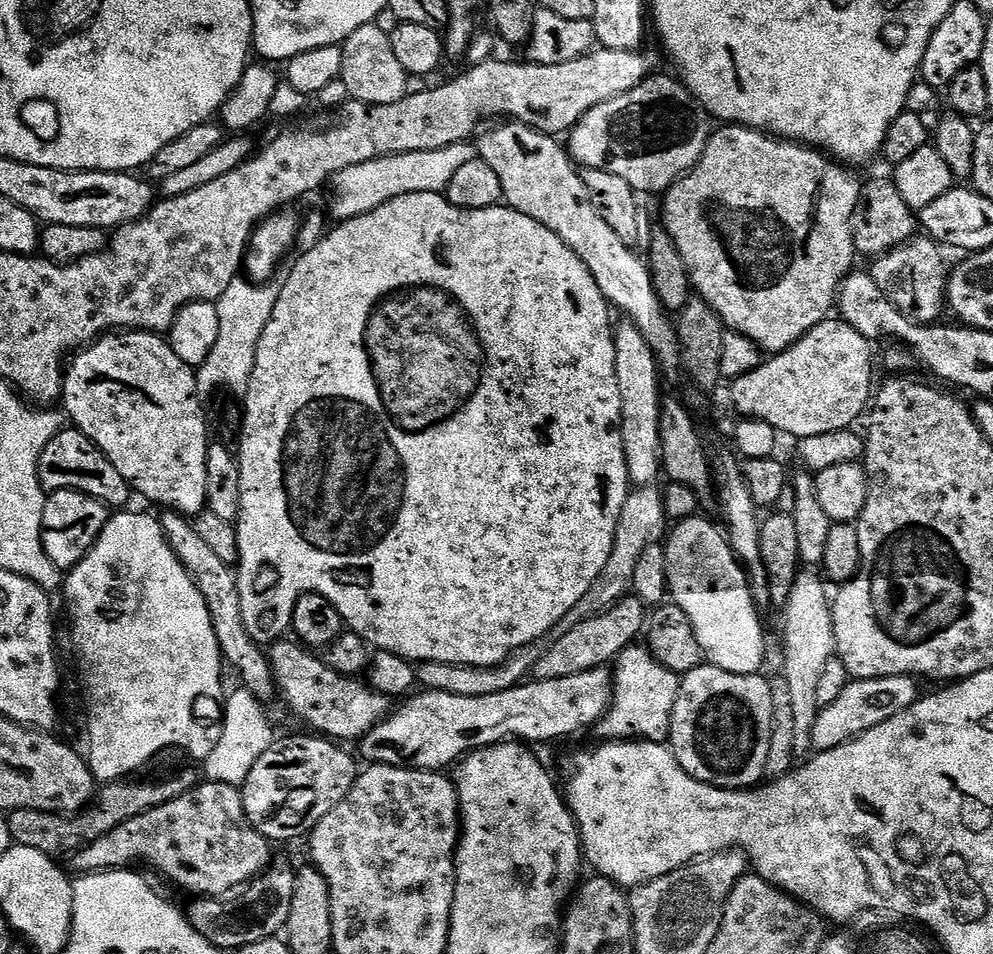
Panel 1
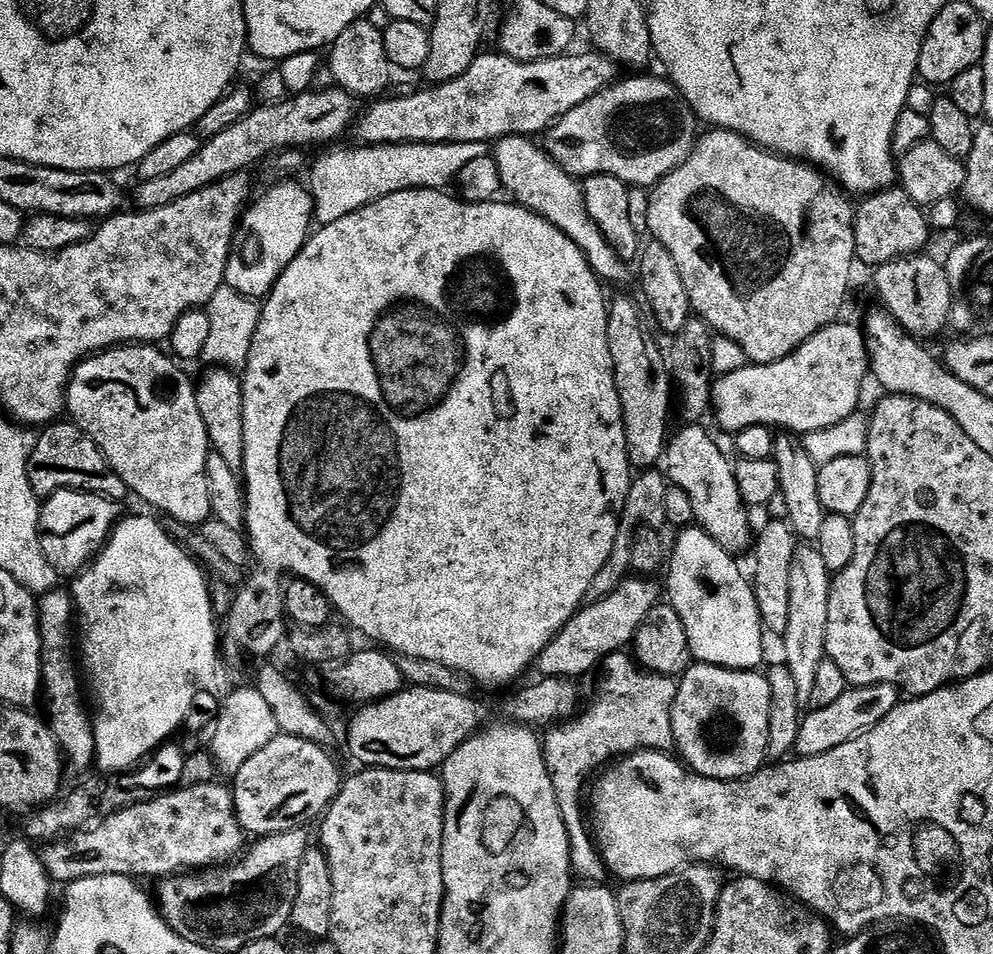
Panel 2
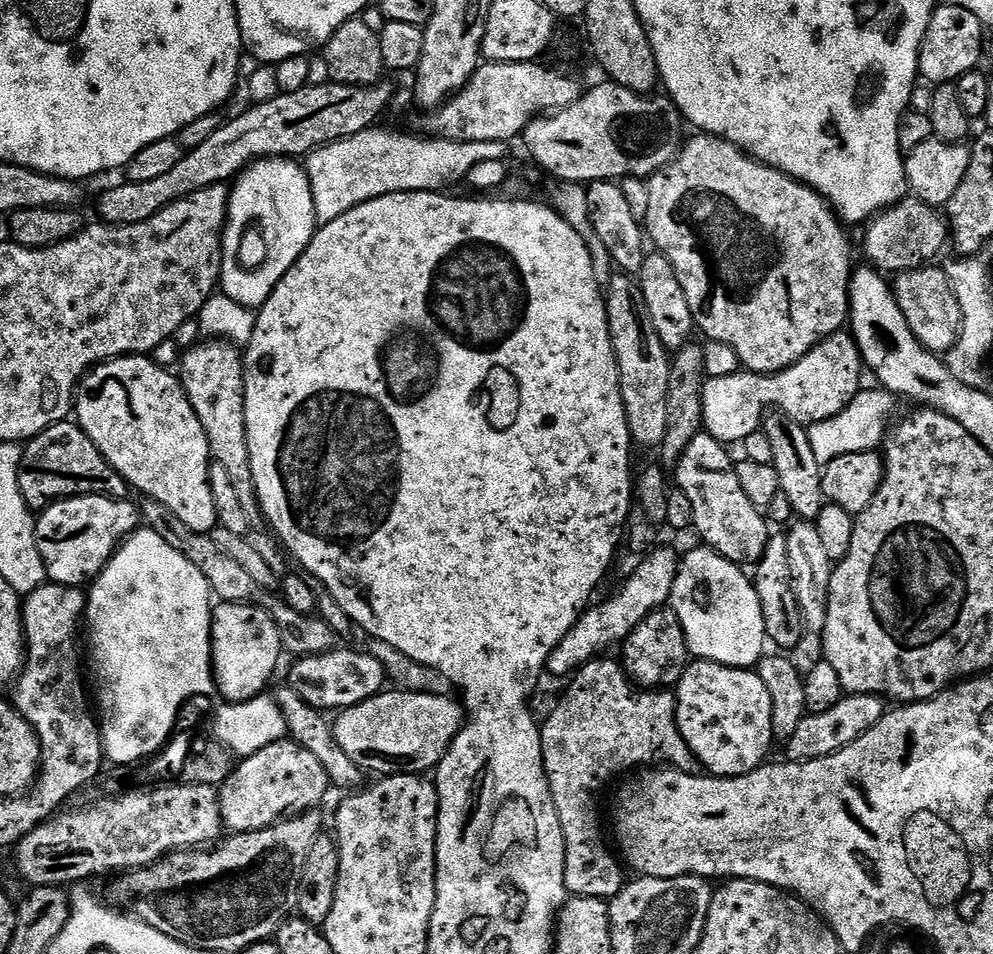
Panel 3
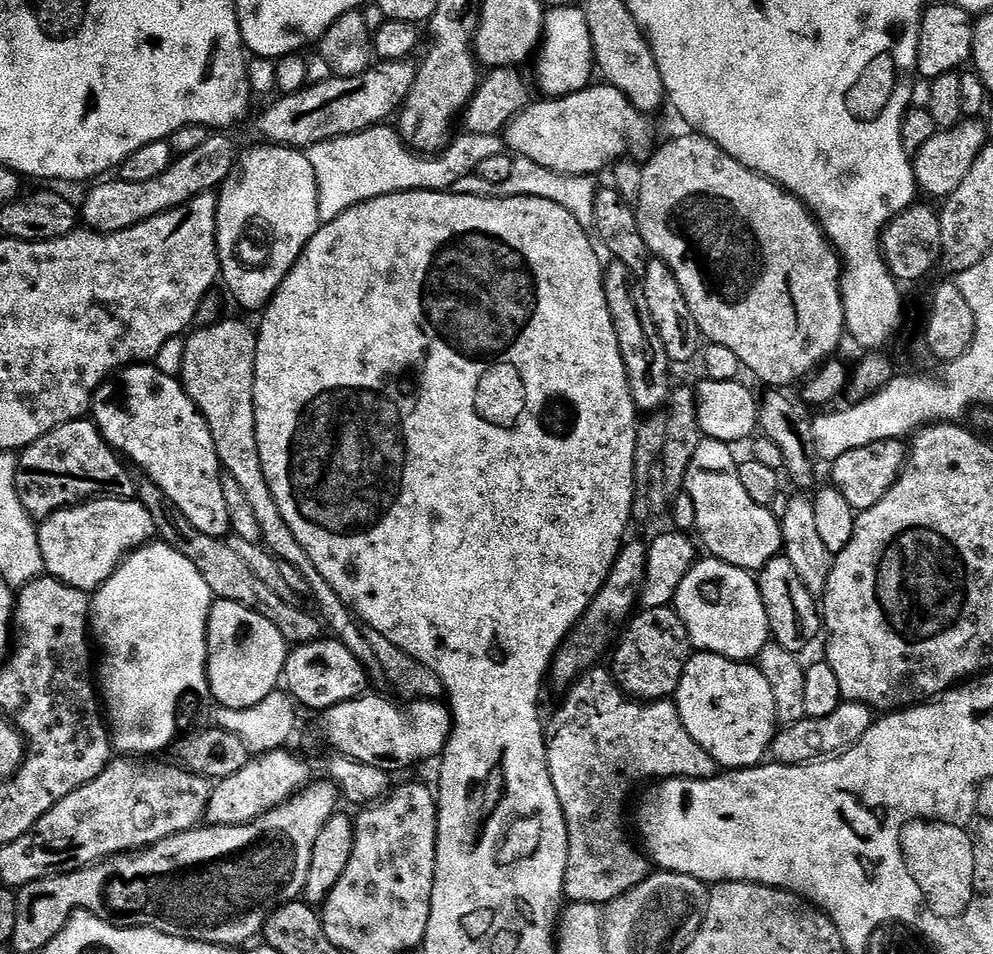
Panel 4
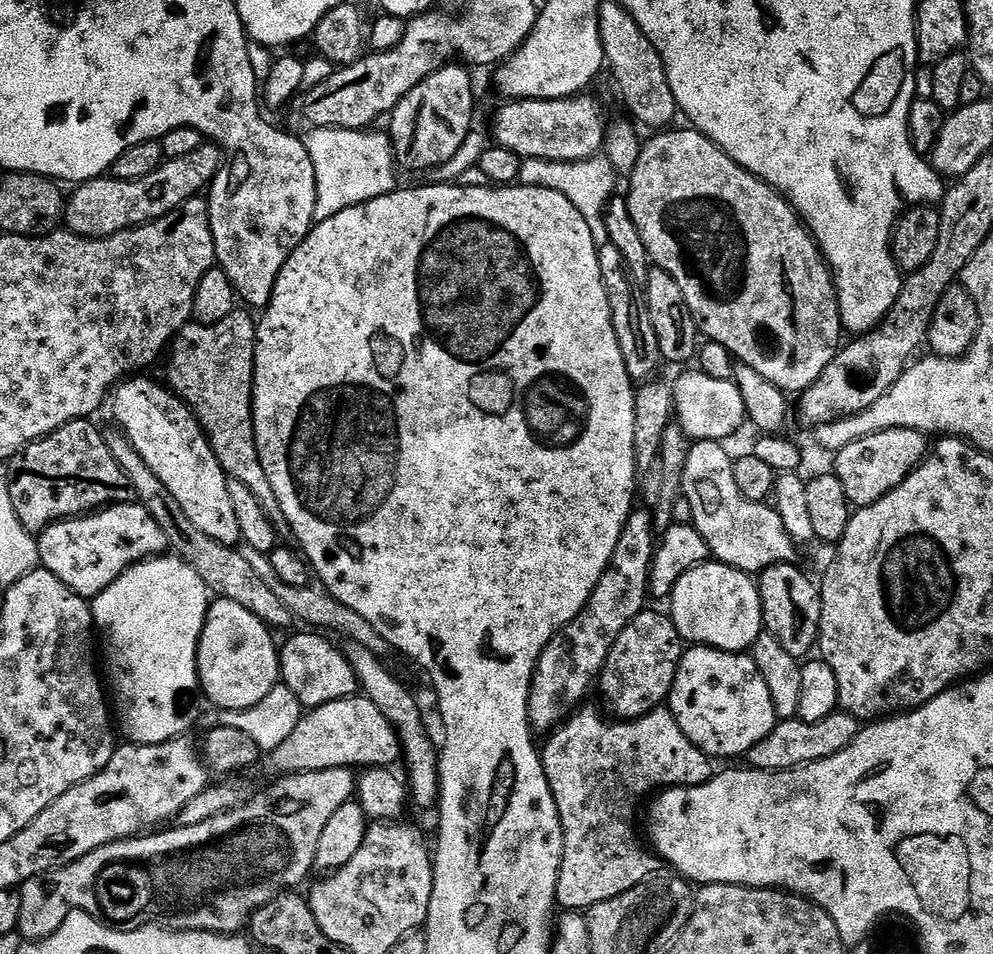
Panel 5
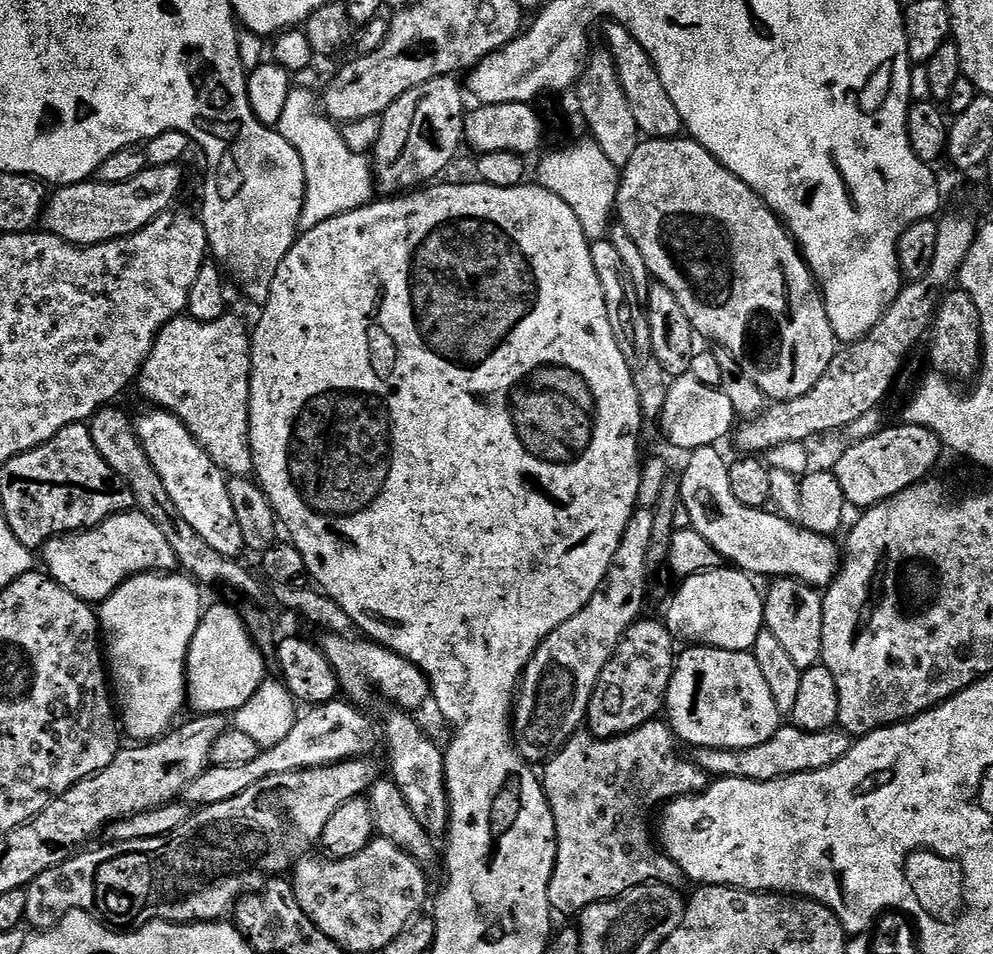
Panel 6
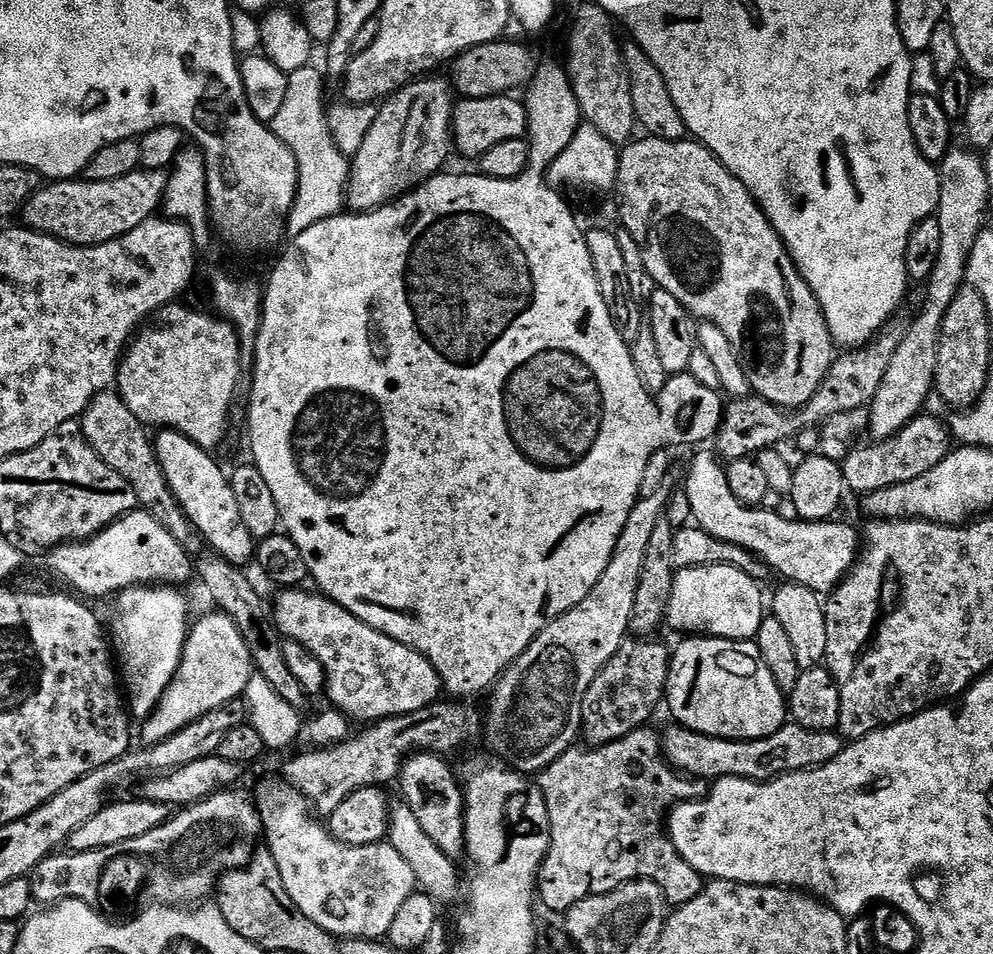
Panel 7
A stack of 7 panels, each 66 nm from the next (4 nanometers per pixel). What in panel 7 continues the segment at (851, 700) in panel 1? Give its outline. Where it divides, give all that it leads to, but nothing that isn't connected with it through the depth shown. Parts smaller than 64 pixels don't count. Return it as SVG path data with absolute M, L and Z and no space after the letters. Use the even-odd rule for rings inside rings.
M785 723L764 740L723 740L703 736L688 728L671 726L662 732L664 759L673 769L692 778L715 782L721 776L733 776L743 780L775 780L787 772L802 772L805 768L820 768L830 762L842 750L842 740L835 731L819 732L797 728L795 723Z

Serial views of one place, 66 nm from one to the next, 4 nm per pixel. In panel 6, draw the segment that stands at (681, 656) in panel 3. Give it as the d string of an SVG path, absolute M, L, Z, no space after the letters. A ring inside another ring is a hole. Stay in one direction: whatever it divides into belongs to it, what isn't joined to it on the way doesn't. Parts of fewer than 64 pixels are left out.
M641 618L624 631L624 638L606 662L588 703L586 728L591 735L621 736L661 715L668 699L670 678L676 669L678 648L675 646L672 631L663 619Z

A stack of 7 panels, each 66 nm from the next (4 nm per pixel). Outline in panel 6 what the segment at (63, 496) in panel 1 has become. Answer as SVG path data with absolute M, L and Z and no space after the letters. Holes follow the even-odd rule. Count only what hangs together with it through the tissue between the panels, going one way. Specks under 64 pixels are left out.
M129 510L107 516L93 528L79 532L65 532L52 536L42 549L43 571L58 586L70 590L74 598L98 606L125 580L145 572L168 574L177 567L174 550L166 542L166 534L154 526L152 519L142 511Z

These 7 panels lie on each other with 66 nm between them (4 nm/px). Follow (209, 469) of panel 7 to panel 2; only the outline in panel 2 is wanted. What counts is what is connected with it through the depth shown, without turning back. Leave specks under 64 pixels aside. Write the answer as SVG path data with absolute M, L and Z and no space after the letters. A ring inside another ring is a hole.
M126 344L98 352L80 361L68 382L66 412L100 447L108 465L126 482L129 493L145 500L152 508L161 508L169 521L199 526L213 519L208 485L207 456L210 451L206 422L198 410L197 385L183 372L167 351L159 352L151 344Z

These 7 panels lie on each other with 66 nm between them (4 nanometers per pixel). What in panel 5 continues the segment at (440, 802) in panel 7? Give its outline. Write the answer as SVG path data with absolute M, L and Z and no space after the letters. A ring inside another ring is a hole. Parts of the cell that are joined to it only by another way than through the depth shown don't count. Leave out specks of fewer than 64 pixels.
M345 641L342 651L354 669L359 691L367 696L370 702L374 702L374 706L378 706L382 714L386 714L386 718L396 731L402 765L404 764L405 770L408 771L406 787L411 803L413 805L416 803L420 808L435 809L440 798L440 754L437 745L435 743L432 745L432 740L428 737L428 728L424 725L419 702L412 697L411 690L404 688L403 682L396 680L395 674L385 668L381 657L374 655L361 643Z

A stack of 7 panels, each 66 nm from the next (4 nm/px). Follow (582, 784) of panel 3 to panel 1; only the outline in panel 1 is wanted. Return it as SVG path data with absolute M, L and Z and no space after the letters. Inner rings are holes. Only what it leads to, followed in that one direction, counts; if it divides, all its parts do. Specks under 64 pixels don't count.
M643 643L632 644L614 661L614 695L612 704L604 713L597 724L594 732L600 735L599 739L604 742L618 740L648 740L652 744L664 744L669 739L672 730L672 711L674 702L678 702L678 690L680 689L681 673L674 670L666 670L658 658Z

